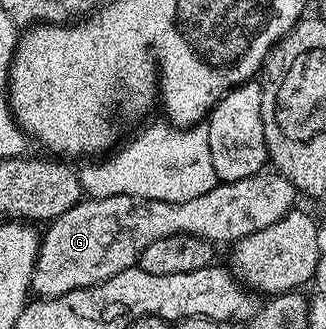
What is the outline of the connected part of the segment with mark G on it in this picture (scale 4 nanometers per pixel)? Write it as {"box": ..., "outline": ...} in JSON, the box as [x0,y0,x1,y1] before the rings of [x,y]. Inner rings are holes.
{"box":[32,172,299,298],"outline":[[[276,172],[221,182],[211,192],[182,202],[135,196],[86,197],[44,227],[34,265],[32,293],[54,298],[99,284],[138,265],[142,252],[164,238],[190,234],[201,242],[238,242],[243,236],[251,236],[251,232],[259,232],[259,228],[267,228],[267,224],[275,224],[275,220],[294,209],[296,198],[299,198],[298,190]]]}

